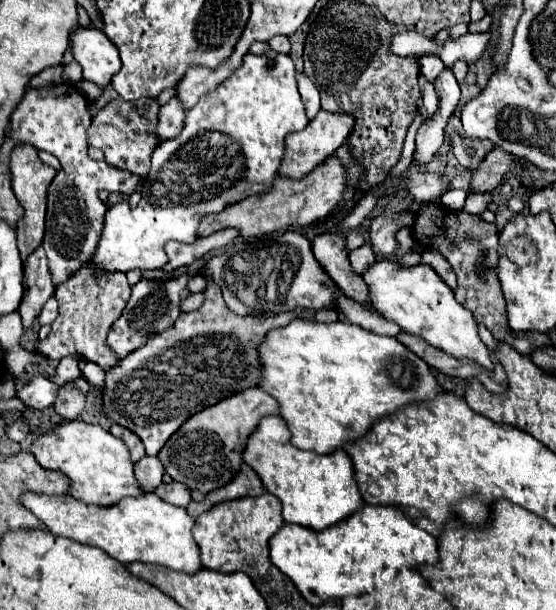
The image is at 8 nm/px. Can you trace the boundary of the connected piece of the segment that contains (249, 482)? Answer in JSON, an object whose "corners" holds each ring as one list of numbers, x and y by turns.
{"corners":[[242,464,238,476,230,484,210,492,204,502,192,500,186,506,186,510,188,510,190,516,196,518,196,516,204,514,206,510,210,510,214,504,220,504,224,500,236,500,236,498,244,498,244,496,262,496,264,492,266,492,266,488,264,488,260,476,254,472,254,468,250,468,248,464]]}

